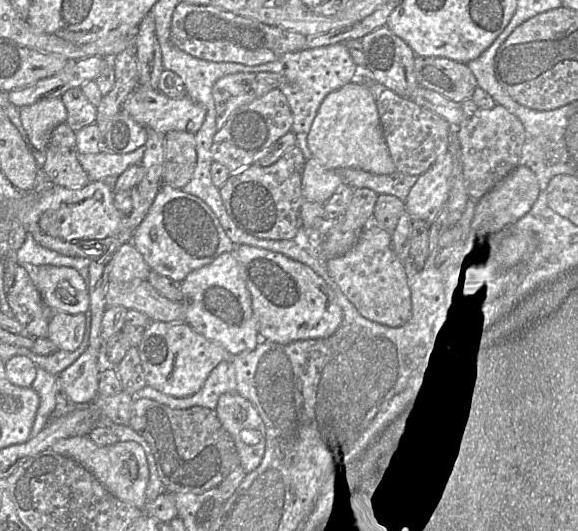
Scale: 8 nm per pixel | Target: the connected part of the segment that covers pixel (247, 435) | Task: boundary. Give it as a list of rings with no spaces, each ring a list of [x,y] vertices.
[[[237,391],[220,396],[216,415],[236,447],[245,474],[261,463],[266,447],[265,427],[253,405]]]

